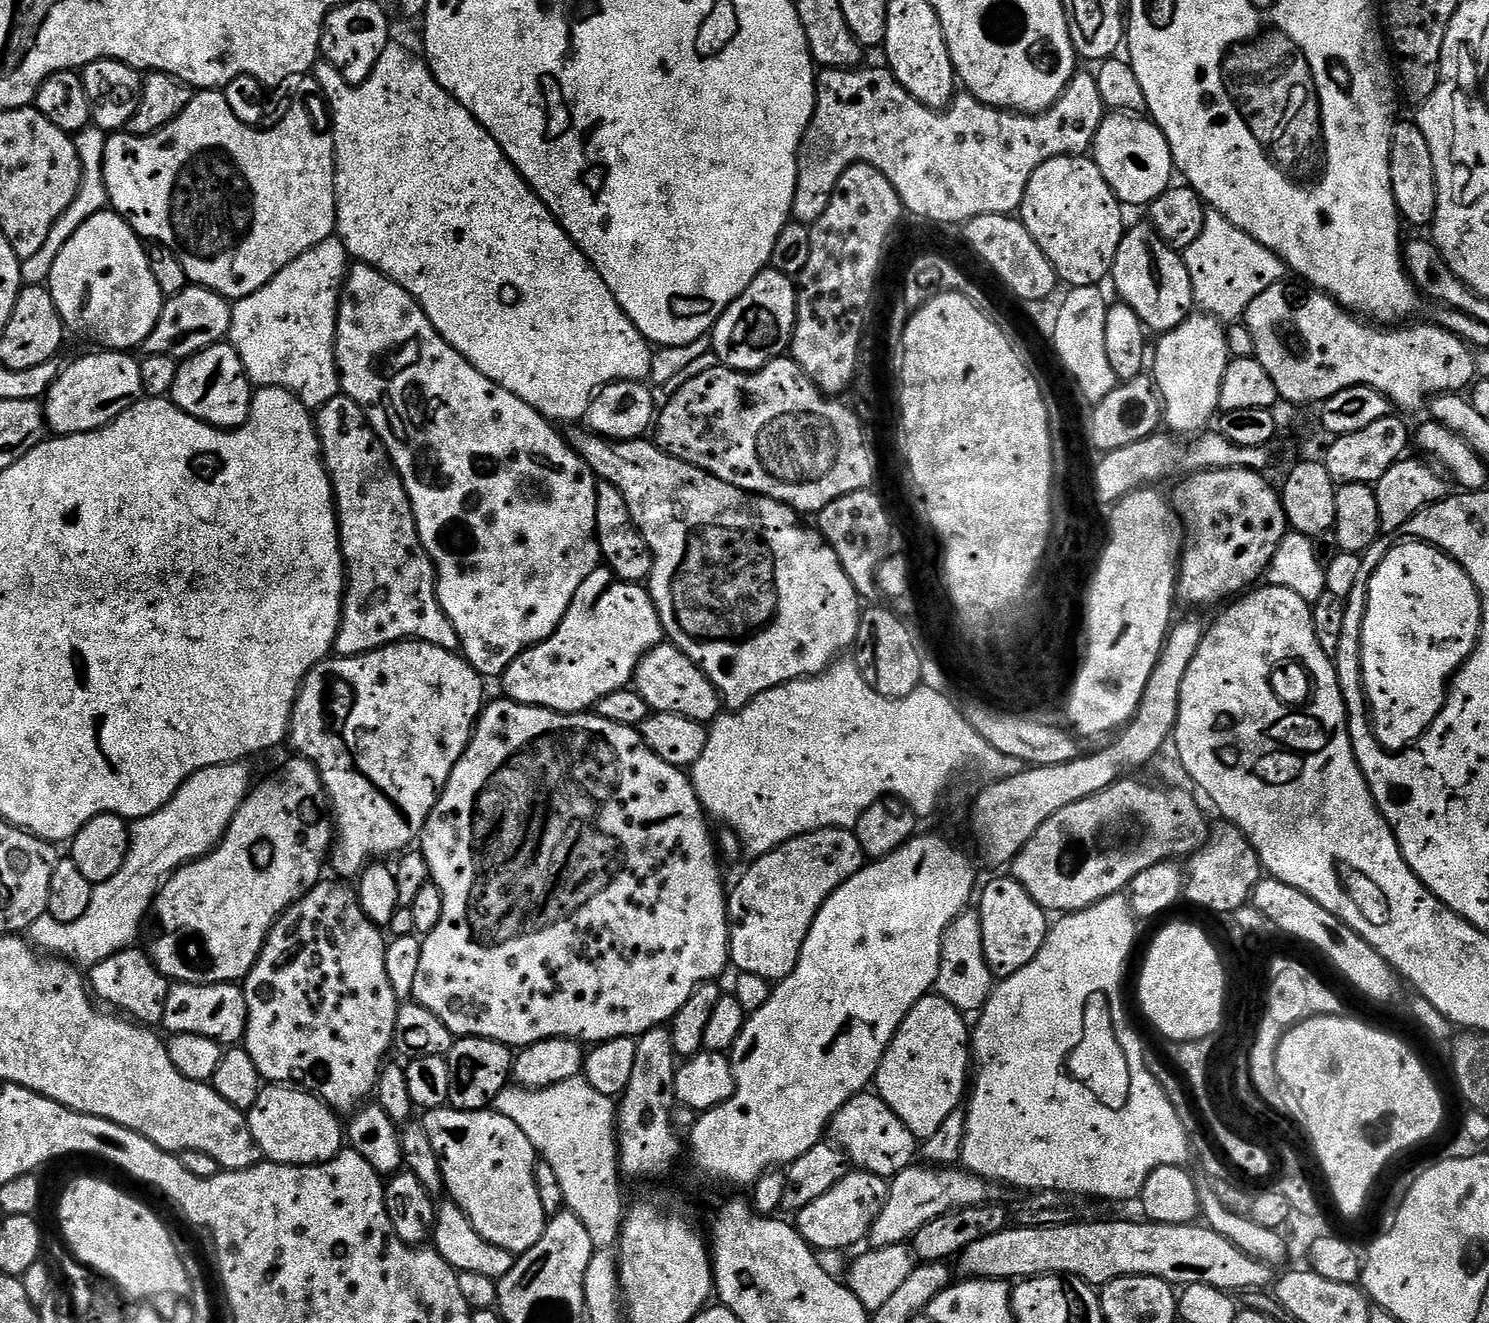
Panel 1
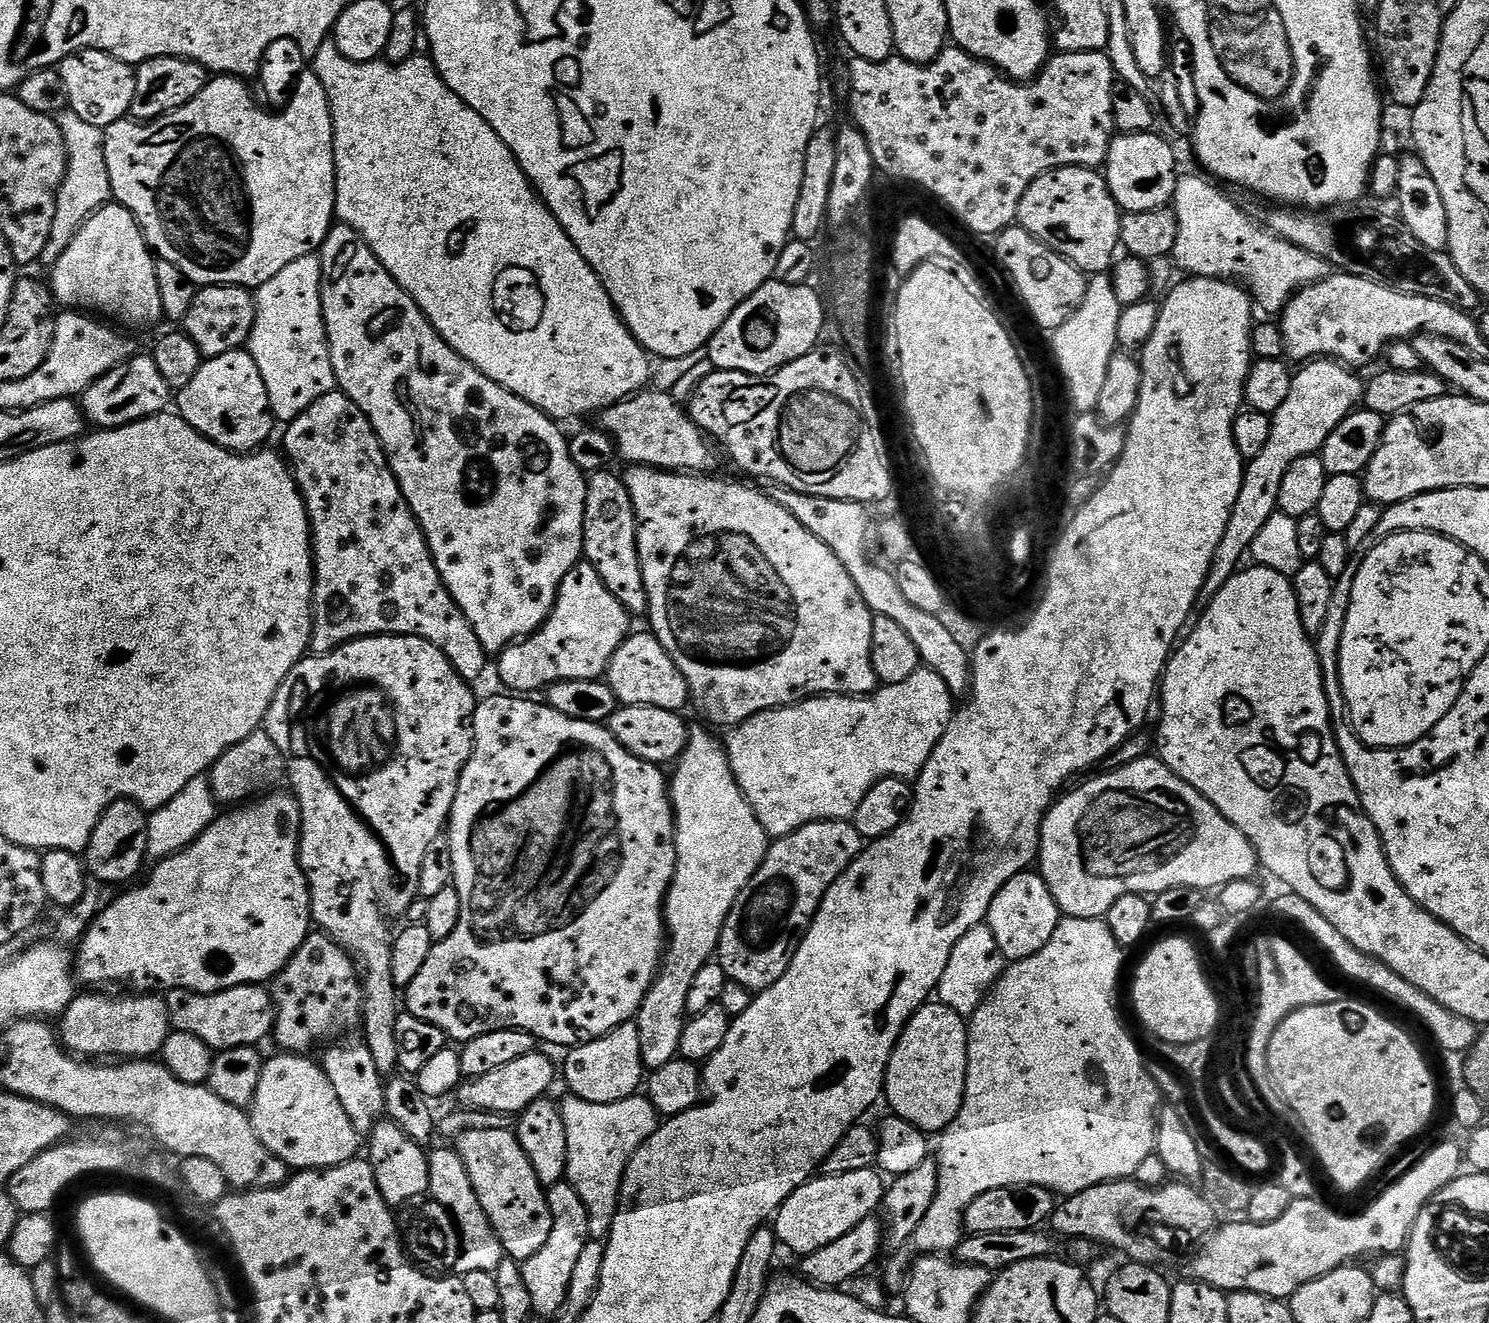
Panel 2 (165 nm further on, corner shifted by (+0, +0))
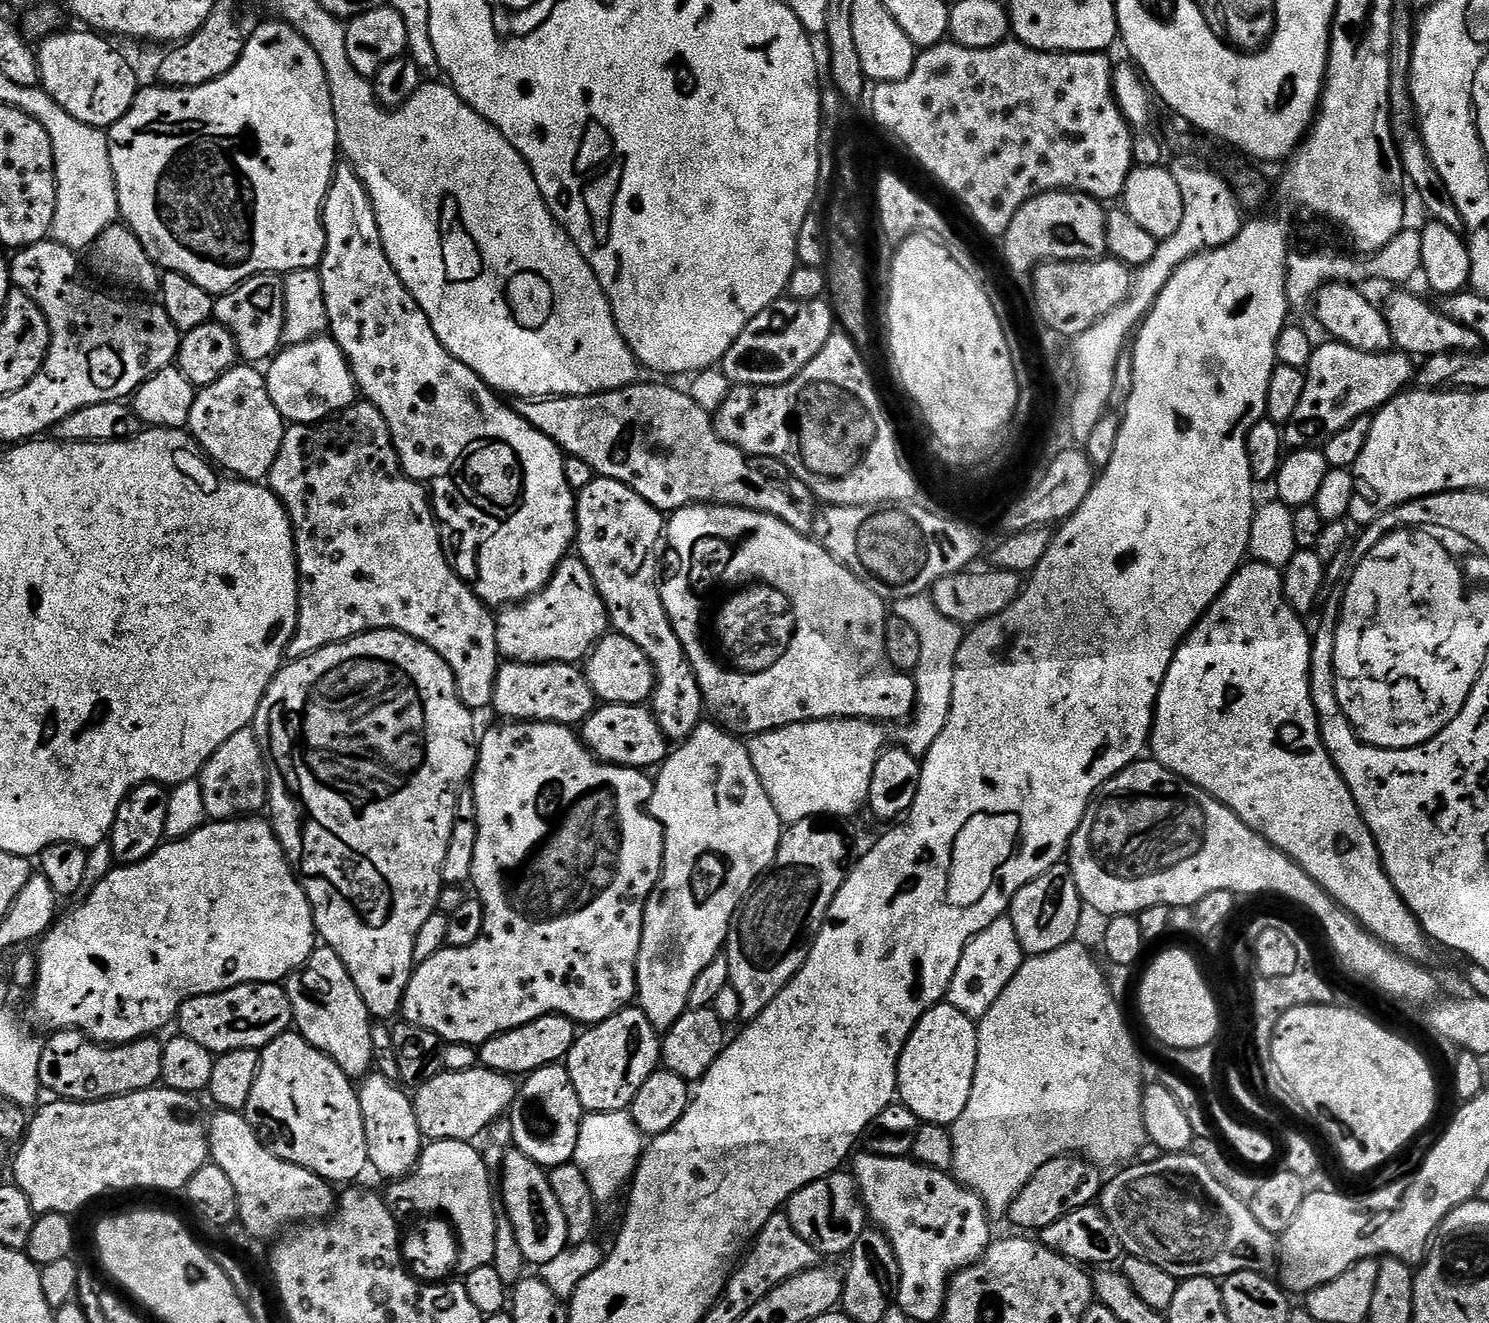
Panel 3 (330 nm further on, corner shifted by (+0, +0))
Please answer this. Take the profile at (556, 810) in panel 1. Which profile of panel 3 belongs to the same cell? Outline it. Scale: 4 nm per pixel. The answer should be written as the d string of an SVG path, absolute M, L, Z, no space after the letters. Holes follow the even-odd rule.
M504 720L496 722L493 728L483 729L482 735L478 740L478 751L476 754L476 770L472 773L470 787L474 794L474 806L476 807L476 825L478 826L478 842L474 845L474 866L472 867L471 887L476 887L475 895L481 904L484 905L484 935L479 936L476 941L465 948L453 948L445 946L441 948L438 954L434 954L426 962L416 964L410 982L406 986L406 994L404 995L404 1003L402 1005L402 1016L409 1024L421 1024L426 1030L430 1030L434 1034L440 1036L441 1041L450 1044L471 1044L479 1046L488 1041L491 1036L496 1036L500 1032L506 1030L514 1030L523 1024L534 1022L543 1016L565 1016L571 1020L575 1020L577 1025L591 1026L601 1024L606 1018L610 1018L614 1014L618 1014L623 1008L629 1007L637 999L636 995L636 959L640 953L640 943L642 942L642 930L644 929L644 907L650 898L650 894L656 888L656 884L660 881L660 872L664 868L664 831L662 826L652 817L648 807L652 802L652 786L653 777L647 771L639 768L623 768L617 764L606 764L603 760L596 759L589 752L583 739L579 735L576 736L571 727L566 724L551 724L550 722L538 722L537 720Z

